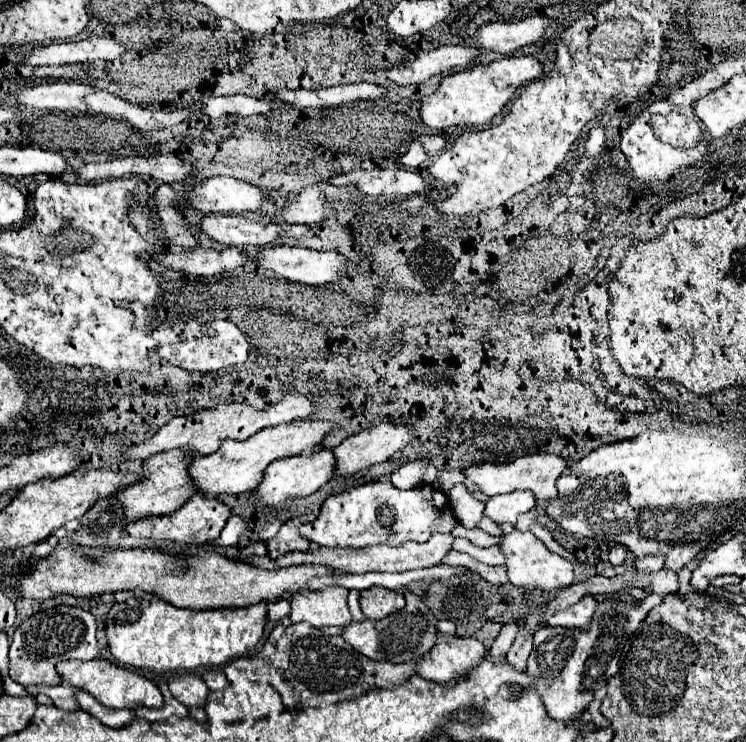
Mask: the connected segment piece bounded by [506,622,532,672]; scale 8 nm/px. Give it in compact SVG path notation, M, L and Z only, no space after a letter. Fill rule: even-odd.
M520 622L518 626L518 636L512 644L512 648L508 650L506 654L506 660L508 664L518 670L518 672L526 672L526 660L528 660L528 654L532 650L532 638L528 636L528 632L524 630L524 622Z

